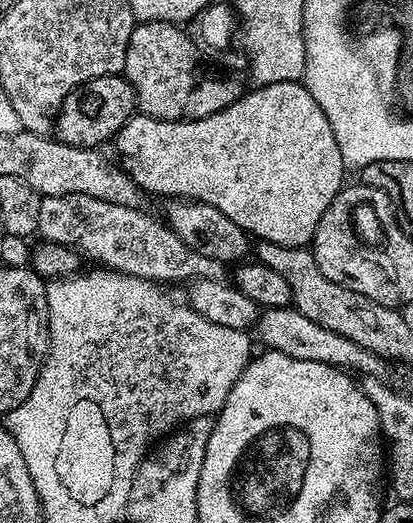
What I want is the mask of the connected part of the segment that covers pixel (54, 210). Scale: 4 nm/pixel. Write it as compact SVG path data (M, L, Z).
M46 195L40 201L38 235L41 240L57 243L63 247L71 247L85 260L94 259L98 262L95 264L119 271L121 275L150 279L157 285L168 285L168 282L172 280L225 278L225 264L220 263L214 257L206 257L202 253L190 249L190 245L186 245L186 241L182 241L182 237L178 237L168 228L167 222L161 221L159 218L156 220L154 216L147 215L146 212L147 210L138 207L118 205L89 195Z

